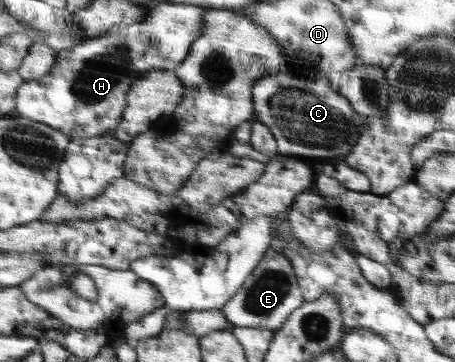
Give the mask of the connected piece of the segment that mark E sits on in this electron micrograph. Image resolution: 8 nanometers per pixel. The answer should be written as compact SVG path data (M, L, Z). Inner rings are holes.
M270 248L256 270L248 276L247 282L221 309L234 327L261 327L276 331L304 302L293 264L280 252Z

